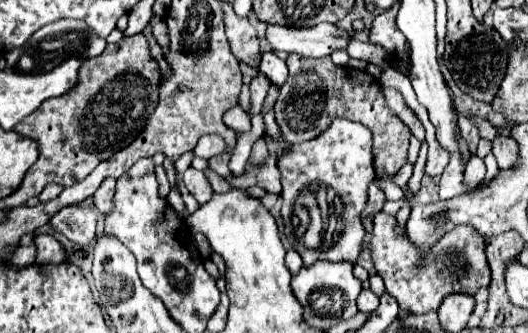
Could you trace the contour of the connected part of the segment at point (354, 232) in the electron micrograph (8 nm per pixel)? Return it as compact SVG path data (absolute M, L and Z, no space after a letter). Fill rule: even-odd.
M335 119L319 137L301 143L301 145L291 145L287 151L283 151L277 167L281 171L281 199L283 199L283 209L281 209L281 217L285 223L285 233L291 235L291 213L293 211L293 203L299 197L299 191L305 189L311 183L321 183L327 187L337 189L337 195L343 201L344 210L341 214L343 221L343 229L339 232L335 243L327 249L327 251L311 251L307 249L303 243L293 243L295 251L301 253L303 265L311 267L317 261L349 261L349 263L357 263L361 249L363 249L363 239L365 239L365 229L361 225L361 211L367 205L367 187L369 183L375 179L373 173L373 139L371 139L371 131L361 125L361 123L353 123L347 119Z

